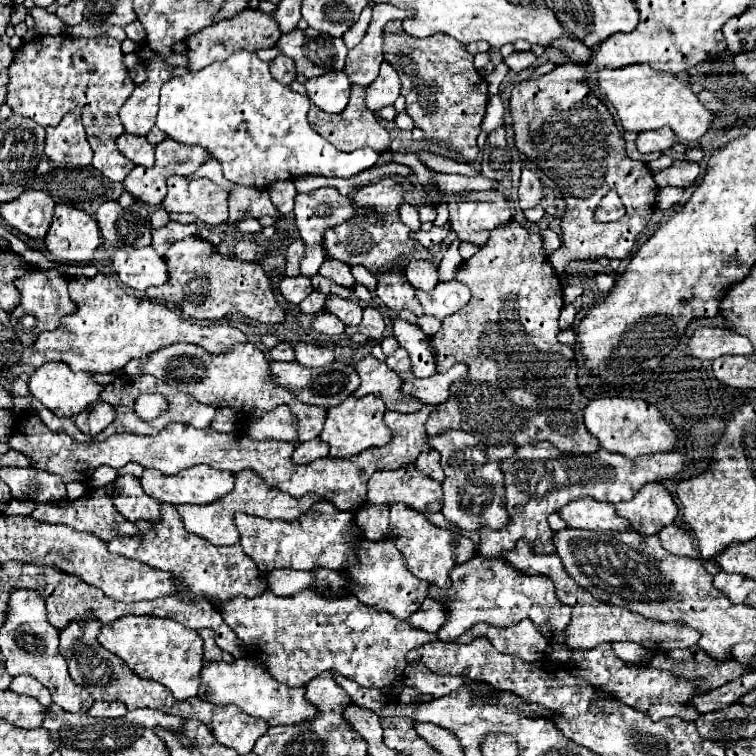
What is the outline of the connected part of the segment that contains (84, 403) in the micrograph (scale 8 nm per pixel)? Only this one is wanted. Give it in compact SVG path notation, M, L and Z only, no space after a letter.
M47 362L41 368L37 368L29 376L29 388L31 394L55 416L75 416L83 412L89 404L99 400L99 392L103 390L99 384L91 380L89 372L73 372L71 368L67 368L65 362Z

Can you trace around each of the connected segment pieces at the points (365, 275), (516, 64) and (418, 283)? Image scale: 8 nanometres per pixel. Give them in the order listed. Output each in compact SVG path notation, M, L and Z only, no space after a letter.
M357 265L357 266L351 266L351 273L353 274L355 280L367 287L367 289L374 293L377 286L377 278L363 266Z
M529 50L529 52L513 52L509 58L505 58L507 66L509 66L511 70L515 70L515 72L533 66L535 60L537 60L537 56L535 56L531 50Z
M411 260L405 268L405 276L413 288L421 290L431 290L439 282L437 268L429 260Z

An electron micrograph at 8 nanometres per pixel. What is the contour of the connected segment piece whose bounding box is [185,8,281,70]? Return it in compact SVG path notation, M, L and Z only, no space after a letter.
M245 8L237 16L219 20L217 24L207 26L207 28L203 28L203 32L197 32L195 36L189 36L185 40L189 46L189 60L191 60L189 70L201 70L205 66L209 66L211 62L225 60L237 52L255 52L261 48L273 48L279 38L281 38L281 30L271 14L265 14L259 8L257 10Z

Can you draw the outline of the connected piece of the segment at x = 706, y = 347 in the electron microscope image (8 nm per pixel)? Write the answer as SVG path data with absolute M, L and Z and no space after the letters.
M703 326L693 332L685 352L701 360L715 360L723 354L741 354L741 356L751 358L755 354L755 348L749 338L737 334L731 328Z

